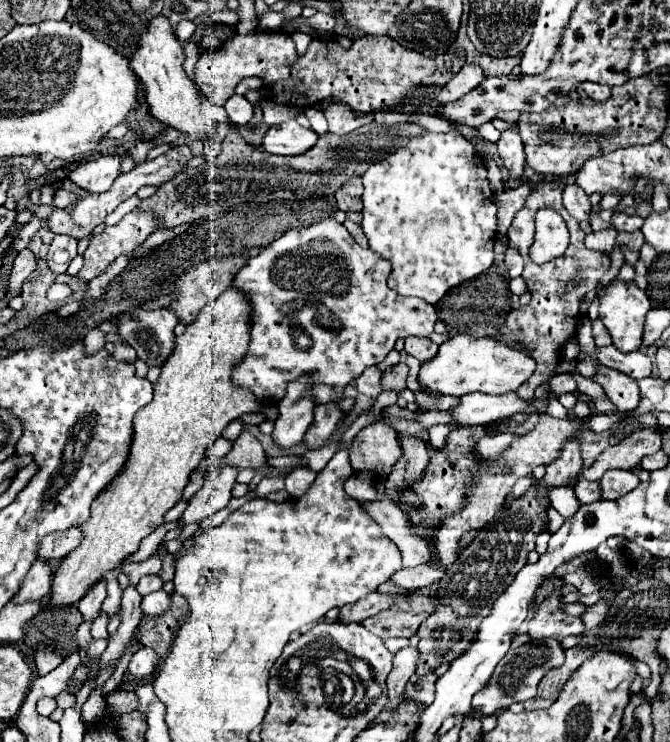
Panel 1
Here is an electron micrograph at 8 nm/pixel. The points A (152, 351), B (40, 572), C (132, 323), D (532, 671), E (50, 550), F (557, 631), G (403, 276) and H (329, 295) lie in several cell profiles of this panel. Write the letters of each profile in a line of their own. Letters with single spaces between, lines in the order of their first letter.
A C
B
D
E
F
G
H

